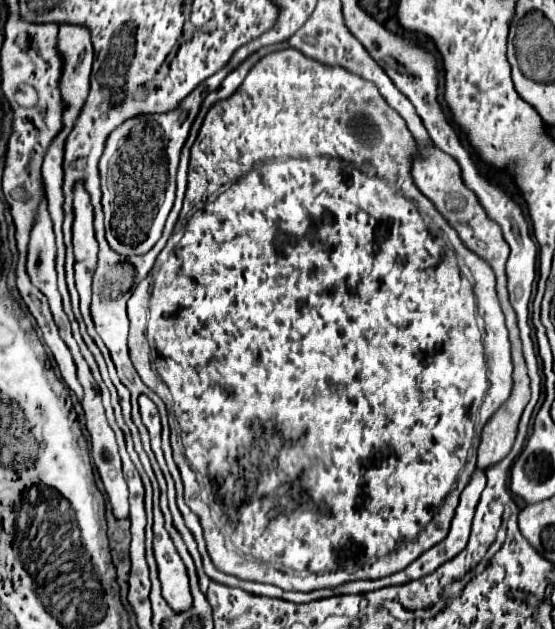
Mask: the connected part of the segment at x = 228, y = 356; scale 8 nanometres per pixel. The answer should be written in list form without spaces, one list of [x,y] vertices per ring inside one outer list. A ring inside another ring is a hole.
[[[281,49],[281,51],[275,51],[275,53],[269,53],[265,55],[263,59],[259,59],[251,71],[247,73],[245,81],[241,83],[241,87],[225,101],[217,101],[205,115],[203,119],[203,125],[201,125],[201,131],[191,147],[191,161],[189,161],[189,171],[187,171],[187,191],[185,191],[185,201],[183,201],[183,211],[179,213],[181,215],[181,221],[185,229],[185,235],[181,237],[181,241],[174,245],[172,238],[169,239],[161,253],[156,259],[152,270],[149,274],[152,274],[153,277],[153,295],[151,290],[151,281],[141,281],[141,285],[137,285],[137,289],[133,291],[131,299],[127,301],[127,313],[129,313],[129,321],[131,321],[131,329],[129,329],[129,351],[131,351],[131,361],[133,361],[133,367],[135,371],[139,373],[141,381],[151,389],[155,391],[163,403],[167,405],[167,409],[171,411],[173,407],[173,413],[175,413],[175,419],[181,427],[181,443],[183,445],[171,445],[173,447],[173,457],[175,457],[175,463],[181,471],[181,477],[183,477],[183,485],[185,485],[185,503],[187,507],[197,513],[199,521],[201,521],[201,527],[203,527],[203,535],[205,535],[205,543],[207,543],[207,551],[209,551],[209,557],[213,561],[213,565],[221,571],[221,573],[227,573],[227,575],[235,575],[239,579],[245,579],[245,581],[257,581],[257,583],[271,583],[271,585],[277,585],[281,587],[283,591],[315,591],[315,589],[325,589],[325,587],[339,587],[343,583],[349,583],[349,581],[357,581],[357,579],[379,579],[383,575],[391,575],[391,573],[397,573],[401,569],[405,569],[409,563],[413,563],[421,553],[425,553],[427,549],[431,549],[433,545],[437,545],[439,541],[443,541],[449,533],[449,523],[455,515],[455,507],[459,503],[459,495],[461,495],[461,489],[467,485],[471,473],[475,471],[475,467],[467,467],[467,473],[461,471],[465,465],[475,465],[476,464],[465,464],[465,461],[473,460],[477,462],[477,450],[480,442],[480,435],[485,424],[480,423],[480,407],[486,397],[493,397],[493,413],[495,409],[499,409],[511,395],[511,387],[513,387],[513,379],[511,379],[511,373],[513,373],[513,364],[511,353],[509,353],[509,339],[507,339],[507,329],[505,329],[505,321],[503,321],[503,313],[501,313],[501,307],[499,307],[499,301],[497,301],[497,293],[493,293],[493,287],[495,287],[495,275],[493,275],[493,269],[479,257],[475,255],[473,251],[469,251],[463,241],[459,239],[457,231],[445,221],[445,217],[435,209],[435,205],[415,187],[411,175],[409,175],[409,167],[411,167],[411,153],[415,153],[415,141],[405,125],[405,121],[397,115],[395,109],[391,109],[387,105],[387,101],[383,99],[383,95],[379,93],[379,89],[351,73],[349,69],[345,67],[339,67],[339,65],[323,65],[315,59],[309,59],[305,57],[301,51],[297,49]],[[427,218],[429,221],[432,220],[434,227],[439,228],[439,231],[443,231],[447,235],[446,241],[444,235],[440,237],[435,237],[431,227],[427,225],[427,221],[423,219]],[[473,285],[489,285],[489,297],[493,297],[493,313],[479,313],[479,305],[477,305],[477,295],[473,291]]]

